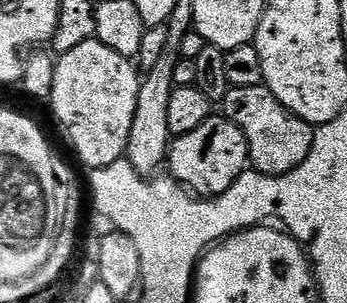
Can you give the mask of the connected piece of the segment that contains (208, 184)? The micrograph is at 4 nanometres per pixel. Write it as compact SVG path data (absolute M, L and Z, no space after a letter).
M214 114L199 129L191 129L191 133L176 136L169 149L167 167L172 178L184 185L190 192L201 197L222 195L237 178L250 166L249 142L230 119L224 114Z

